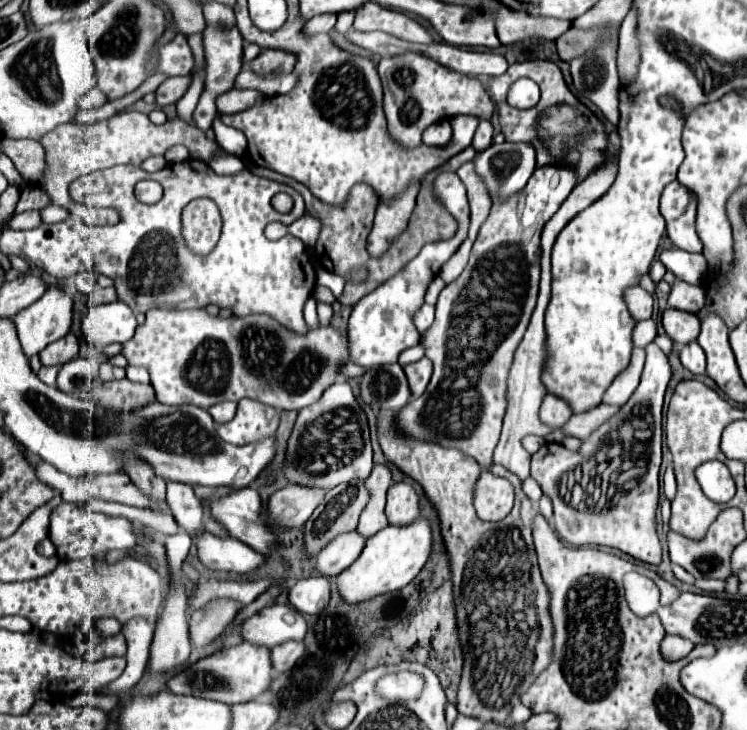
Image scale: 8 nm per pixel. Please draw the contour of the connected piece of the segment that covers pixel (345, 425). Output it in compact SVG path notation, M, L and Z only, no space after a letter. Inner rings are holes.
M347 381L333 383L317 403L299 411L287 447L287 459L283 467L285 477L289 481L311 487L335 487L355 477L367 479L371 469L373 449L369 439L367 415Z

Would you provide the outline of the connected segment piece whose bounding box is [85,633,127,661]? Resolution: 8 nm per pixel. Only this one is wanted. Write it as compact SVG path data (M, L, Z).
M119 633L119 635L113 635L113 637L99 641L93 651L85 653L85 659L87 661L99 661L99 659L105 659L105 657L125 655L125 651L127 651L127 643L125 643L125 637Z

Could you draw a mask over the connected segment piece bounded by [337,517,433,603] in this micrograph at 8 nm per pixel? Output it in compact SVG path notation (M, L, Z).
M417 517L417 521L403 527L387 525L385 529L367 539L363 555L347 571L343 571L343 575L337 577L339 593L347 603L361 603L375 595L403 589L425 567L431 555L431 545L433 545L431 521L425 517Z

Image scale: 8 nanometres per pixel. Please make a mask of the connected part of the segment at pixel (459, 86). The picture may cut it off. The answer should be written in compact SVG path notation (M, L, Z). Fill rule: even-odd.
M403 53L385 57L379 61L379 75L383 81L383 103L387 115L387 129L393 141L403 149L415 149L421 145L421 133L439 119L451 119L455 115L475 115L479 119L491 119L493 101L479 79L467 75L455 75L443 65L419 53Z

